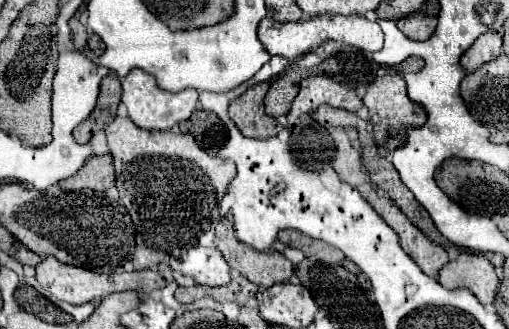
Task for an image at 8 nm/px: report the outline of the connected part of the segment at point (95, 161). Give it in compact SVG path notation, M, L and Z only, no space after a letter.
M92 156L84 162L84 168L76 172L76 176L62 180L58 184L62 190L106 190L114 186L114 168L112 168L112 156Z

